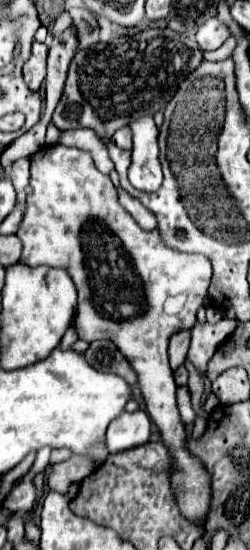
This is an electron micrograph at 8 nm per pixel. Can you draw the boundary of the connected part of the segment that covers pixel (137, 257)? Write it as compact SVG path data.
M50 145L50 147L44 147L40 149L34 157L30 157L30 185L32 185L32 195L28 197L28 209L26 209L26 215L22 219L22 225L18 229L18 239L22 241L24 245L24 253L22 253L22 259L20 263L28 265L28 267L36 267L36 265L48 265L48 267L56 267L56 269L66 269L66 273L72 277L76 289L78 289L78 313L74 317L74 327L78 331L78 337L92 343L92 341L102 341L102 339L108 339L112 341L118 351L126 357L126 361L130 363L130 367L136 371L138 375L138 387L142 391L142 397L144 397L144 403L146 403L146 409L148 409L148 415L150 419L154 421L154 425L158 427L160 431L160 437L162 437L162 443L164 447L168 449L168 455L170 455L170 465L174 465L174 469L170 471L170 483L172 483L172 491L174 491L174 497L176 497L176 503L178 503L178 509L182 513L182 517L186 517L190 523L194 521L196 525L206 525L206 517L208 517L208 511L210 511L210 473L206 471L206 467L202 465L202 461L198 461L198 457L194 457L188 447L186 447L186 427L180 419L180 413L176 409L176 383L172 379L172 369L168 365L168 337L174 335L176 331L182 331L182 329L192 329L194 323L196 323L196 313L200 307L204 307L204 299L206 299L206 291L208 291L208 285L210 285L210 277L212 277L212 265L208 261L208 257L204 255L188 255L188 253L178 253L166 245L162 245L162 239L158 237L158 231L144 231L136 221L134 217L118 203L118 195L116 195L116 189L110 181L108 175L100 173L96 167L94 167L94 161L90 157L88 151L84 149L78 149L78 147L64 147L64 145Z

